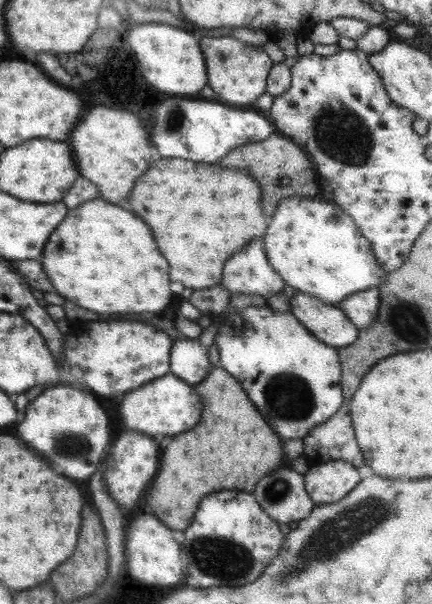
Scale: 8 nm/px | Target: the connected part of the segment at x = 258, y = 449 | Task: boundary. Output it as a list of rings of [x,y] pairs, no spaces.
[[[214,366],[193,389],[204,406],[200,422],[192,430],[176,434],[164,448],[155,474],[158,484],[151,482],[156,492],[150,490],[146,496],[154,516],[171,531],[188,528],[200,498],[218,492],[218,484],[222,490],[252,492],[260,476],[282,465],[283,440],[264,424],[235,378]]]

